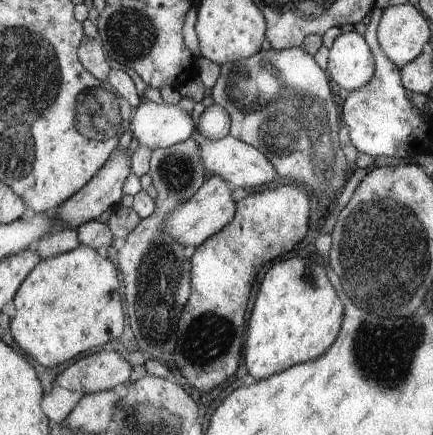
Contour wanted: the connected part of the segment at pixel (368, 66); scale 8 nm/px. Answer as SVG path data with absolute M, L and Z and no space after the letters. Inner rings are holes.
M355 30L339 35L329 51L326 73L330 81L348 92L368 84L375 73L375 55L369 47L367 39Z

